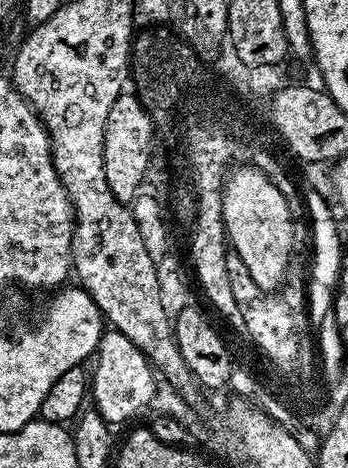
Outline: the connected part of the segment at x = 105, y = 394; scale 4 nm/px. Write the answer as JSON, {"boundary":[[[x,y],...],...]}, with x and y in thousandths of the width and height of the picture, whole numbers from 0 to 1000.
{"boundary":[[[310,701],[270,756],[273,797],[256,806],[256,848],[270,872],[322,910],[353,904],[448,855],[451,797],[422,763],[359,716]]]}

